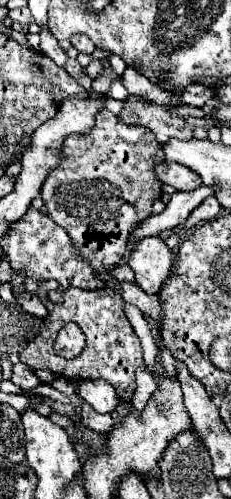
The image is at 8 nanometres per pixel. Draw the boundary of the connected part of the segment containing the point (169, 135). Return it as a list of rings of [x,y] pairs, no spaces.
[[[125,99],[125,109],[117,115],[119,121],[123,123],[133,123],[133,125],[143,125],[149,131],[155,133],[157,143],[163,147],[169,139],[191,139],[193,137],[193,127],[187,125],[183,117],[173,117],[167,113],[169,107],[157,107],[153,103],[145,103],[143,109],[135,109],[133,99]]]

